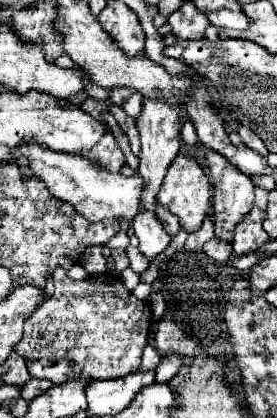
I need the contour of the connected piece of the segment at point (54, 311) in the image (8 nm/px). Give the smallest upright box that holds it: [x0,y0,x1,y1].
[16,268,150,384]

